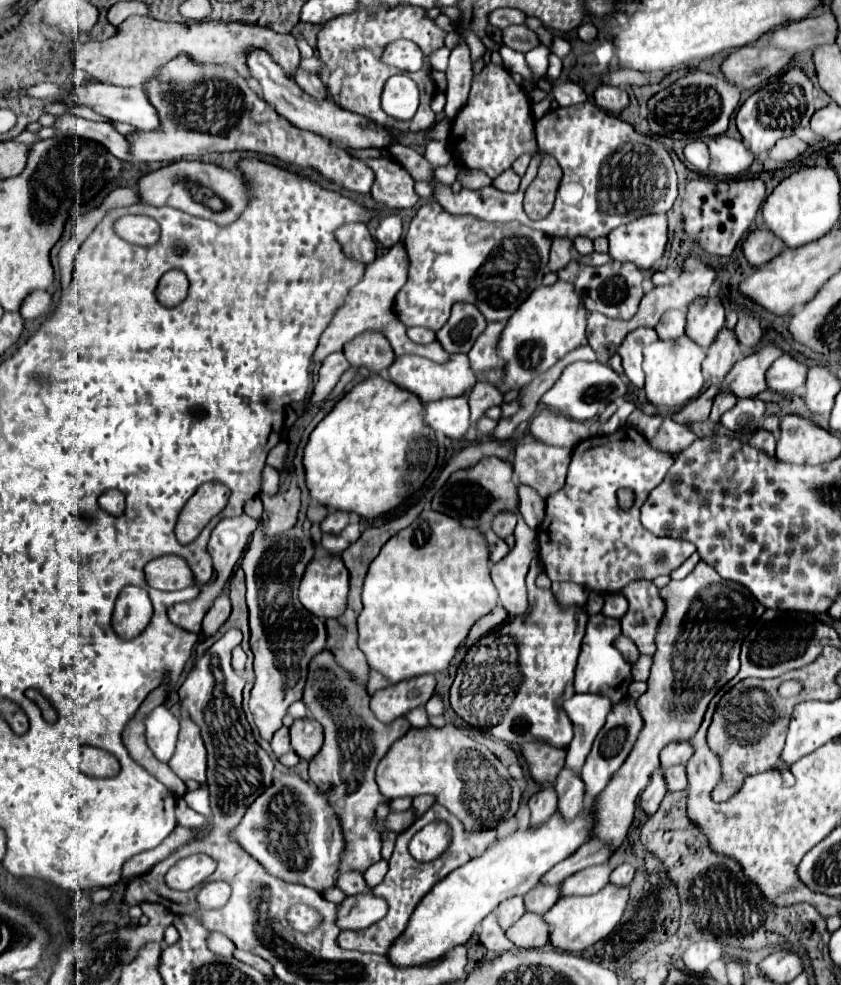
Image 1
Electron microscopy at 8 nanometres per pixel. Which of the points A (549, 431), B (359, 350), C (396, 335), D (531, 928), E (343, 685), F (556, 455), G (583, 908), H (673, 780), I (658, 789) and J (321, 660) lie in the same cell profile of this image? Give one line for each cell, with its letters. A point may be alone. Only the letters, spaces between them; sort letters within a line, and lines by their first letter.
A
B
C
D
E J
F
G
H
I

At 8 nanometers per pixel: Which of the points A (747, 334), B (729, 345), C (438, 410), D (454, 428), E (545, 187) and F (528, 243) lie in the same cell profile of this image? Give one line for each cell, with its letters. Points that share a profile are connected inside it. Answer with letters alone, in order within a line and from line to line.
A
B
C D
E
F

